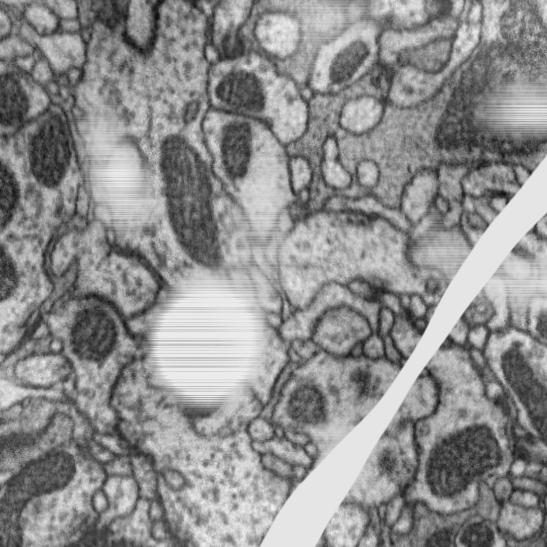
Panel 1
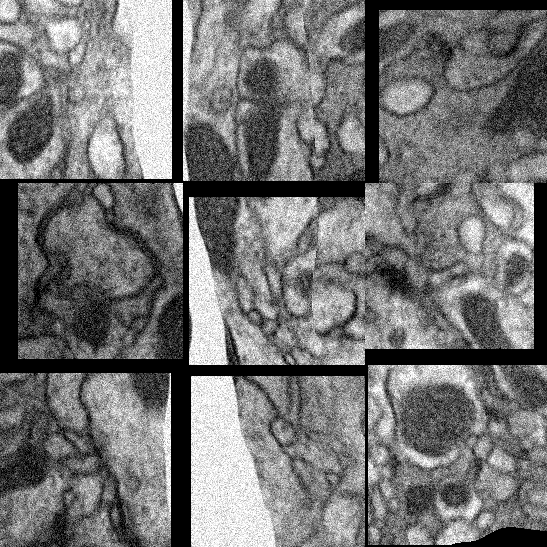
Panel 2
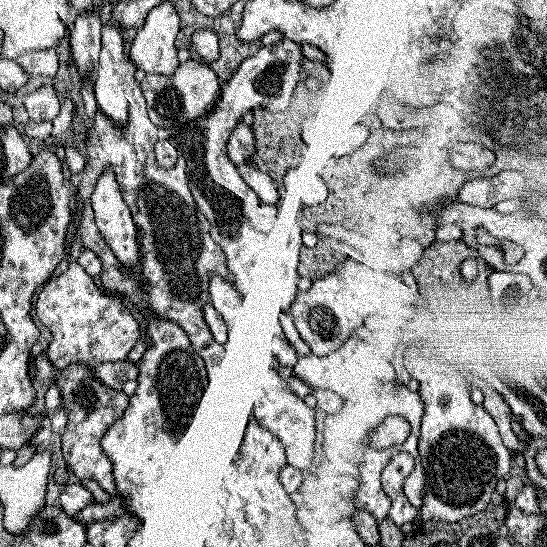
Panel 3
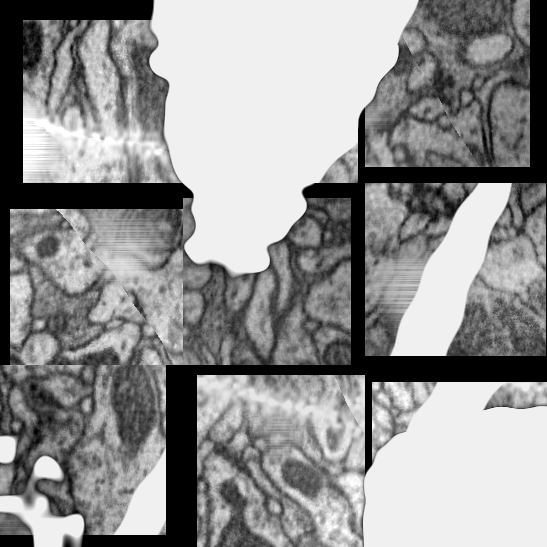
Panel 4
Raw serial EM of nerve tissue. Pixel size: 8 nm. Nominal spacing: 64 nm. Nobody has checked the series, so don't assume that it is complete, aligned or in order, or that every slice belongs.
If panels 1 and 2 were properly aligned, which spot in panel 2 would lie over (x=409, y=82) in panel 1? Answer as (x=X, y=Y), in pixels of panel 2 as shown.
(x=470, y=65)

